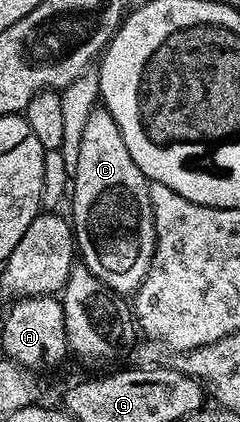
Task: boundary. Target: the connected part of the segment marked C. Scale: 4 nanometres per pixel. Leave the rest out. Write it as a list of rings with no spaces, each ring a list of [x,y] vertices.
[[[96,108],[87,116],[83,140],[79,140],[79,160],[71,178],[71,225],[80,261],[107,288],[122,296],[136,295],[151,268],[157,243],[149,195],[151,183],[139,164],[131,160],[123,134],[108,110]]]

